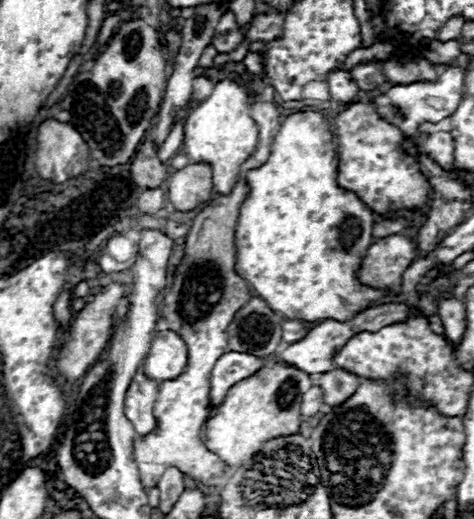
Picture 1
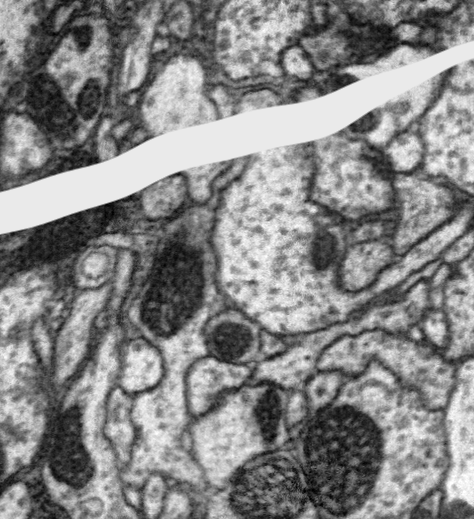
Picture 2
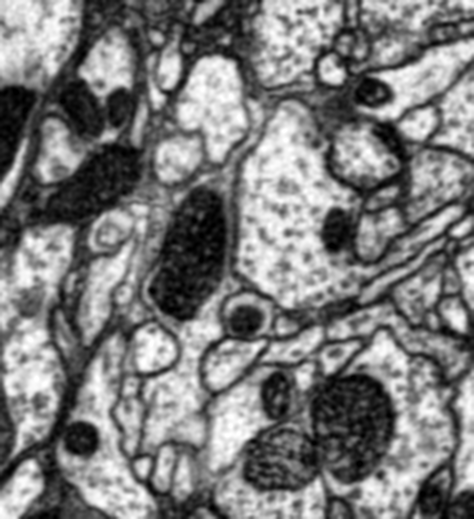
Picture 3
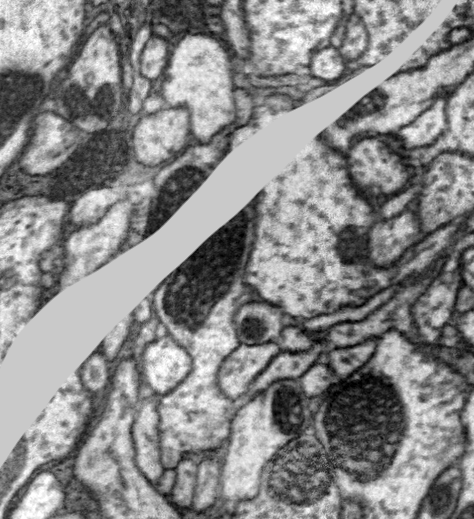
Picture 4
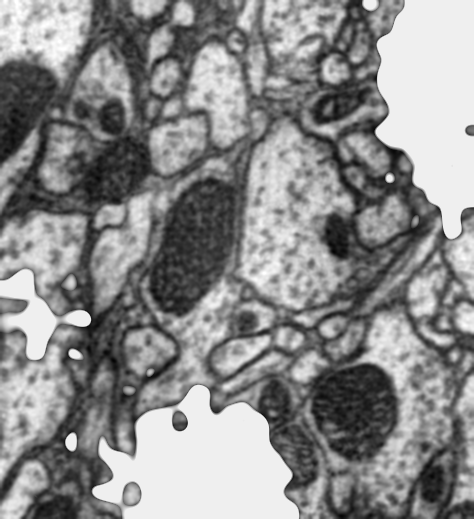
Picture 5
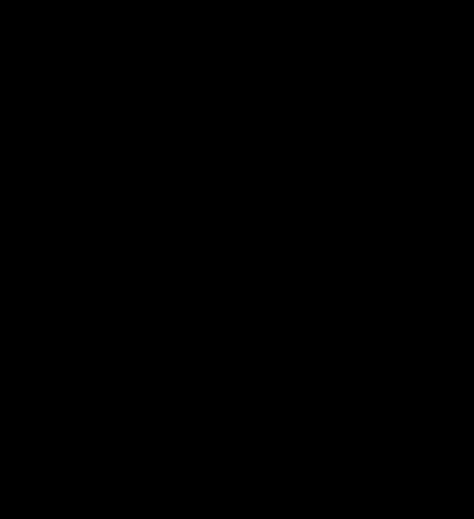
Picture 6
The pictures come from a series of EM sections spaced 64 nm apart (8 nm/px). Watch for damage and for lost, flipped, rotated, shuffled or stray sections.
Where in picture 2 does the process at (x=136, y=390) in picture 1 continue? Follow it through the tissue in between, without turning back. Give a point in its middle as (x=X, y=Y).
(x=119, y=431)

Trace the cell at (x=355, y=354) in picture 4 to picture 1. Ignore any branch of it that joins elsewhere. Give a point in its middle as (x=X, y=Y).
(x=338, y=385)

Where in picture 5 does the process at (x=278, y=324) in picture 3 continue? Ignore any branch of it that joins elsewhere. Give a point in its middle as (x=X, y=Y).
(x=288, y=339)

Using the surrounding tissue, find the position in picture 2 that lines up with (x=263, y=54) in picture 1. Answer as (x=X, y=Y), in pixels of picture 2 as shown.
(x=213, y=33)

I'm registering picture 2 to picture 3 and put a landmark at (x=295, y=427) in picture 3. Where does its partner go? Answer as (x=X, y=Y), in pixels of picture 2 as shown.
(x=289, y=456)

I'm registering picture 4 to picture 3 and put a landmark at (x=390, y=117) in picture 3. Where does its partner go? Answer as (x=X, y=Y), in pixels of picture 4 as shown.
(x=399, y=125)

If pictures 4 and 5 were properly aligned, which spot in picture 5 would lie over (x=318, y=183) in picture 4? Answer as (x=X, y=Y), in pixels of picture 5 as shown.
(x=302, y=168)

